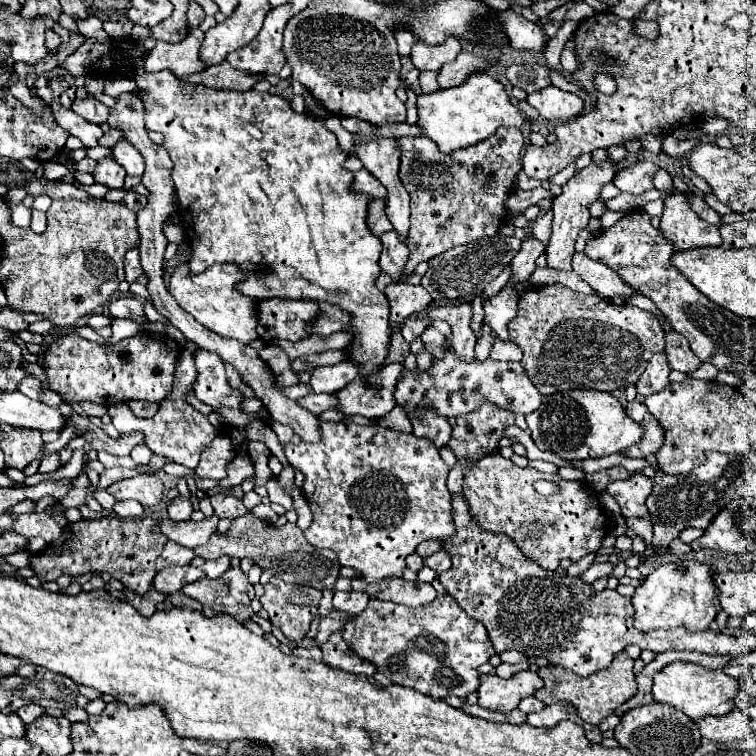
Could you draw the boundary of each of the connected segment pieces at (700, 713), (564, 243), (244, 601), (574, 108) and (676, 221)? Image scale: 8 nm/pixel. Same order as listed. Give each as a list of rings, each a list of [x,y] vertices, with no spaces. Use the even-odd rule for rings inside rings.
[[[672,662],[654,676],[652,696],[656,702],[668,702],[674,708],[686,712],[688,718],[698,720],[704,716],[722,716],[734,710],[734,698],[738,694],[738,682],[724,674],[722,668],[708,670],[692,662]]]
[[[606,160],[604,164],[600,166],[586,166],[582,172],[574,174],[564,186],[562,186],[562,194],[558,198],[552,200],[552,212],[554,212],[554,222],[552,222],[552,236],[550,236],[550,242],[548,242],[548,248],[546,248],[546,256],[548,256],[548,266],[550,268],[562,268],[562,270],[570,270],[570,262],[572,262],[572,256],[574,256],[574,242],[580,234],[582,228],[588,226],[588,220],[590,220],[590,212],[588,212],[588,204],[592,204],[602,186],[612,182],[612,178],[616,176],[616,170],[618,166],[612,164],[610,160]]]
[[[230,568],[228,572],[224,572],[224,576],[216,580],[202,578],[182,588],[182,592],[198,600],[202,606],[212,608],[218,614],[226,612],[234,616],[238,622],[244,622],[254,612],[250,608],[250,600],[254,598],[254,588],[240,568]]]
[[[548,86],[530,94],[528,104],[532,104],[540,112],[540,116],[546,120],[576,118],[584,108],[584,102],[580,96],[564,92],[556,86]]]
[[[682,192],[668,194],[664,198],[664,204],[666,208],[662,214],[660,232],[666,240],[672,242],[674,250],[708,248],[722,244],[718,226],[700,220],[688,206],[688,200]]]

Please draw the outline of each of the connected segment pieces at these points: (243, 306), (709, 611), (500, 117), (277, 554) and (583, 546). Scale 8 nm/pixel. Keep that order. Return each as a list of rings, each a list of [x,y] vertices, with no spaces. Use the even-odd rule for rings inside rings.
[[[180,264],[168,282],[168,292],[176,298],[178,306],[192,314],[196,322],[200,322],[204,328],[216,332],[224,338],[240,340],[242,344],[252,344],[258,340],[256,334],[256,316],[254,316],[254,304],[256,300],[242,296],[234,284],[244,280],[244,272],[236,264],[214,264],[214,268],[204,270],[202,274],[192,274],[186,264]]]
[[[682,560],[680,564],[662,564],[642,580],[642,584],[632,596],[632,606],[636,610],[634,626],[642,632],[676,626],[684,626],[692,632],[706,630],[718,614],[714,606],[716,594],[718,590],[714,586],[714,574],[710,564],[702,564],[696,560]]]
[[[472,74],[462,86],[456,88],[418,94],[418,106],[418,126],[422,130],[422,136],[436,142],[436,146],[444,154],[452,154],[486,140],[500,126],[520,128],[524,122],[520,110],[510,102],[504,86],[488,74]]]
[[[244,514],[232,522],[232,526],[224,534],[212,534],[212,540],[208,544],[202,544],[200,548],[194,548],[196,556],[200,558],[250,558],[258,568],[270,570],[274,576],[292,582],[292,584],[304,584],[310,588],[330,590],[334,592],[334,582],[338,578],[340,562],[332,550],[318,550],[310,544],[306,544],[304,534],[296,532],[296,524],[286,524],[282,528],[274,528],[272,524],[266,524],[264,520],[258,520],[252,514]]]
[[[488,454],[466,472],[462,496],[466,496],[468,512],[476,524],[482,524],[488,532],[508,536],[528,560],[546,570],[556,570],[562,558],[576,562],[586,554],[598,552],[610,528],[610,520],[590,486],[578,480],[564,480],[558,474],[540,474],[534,468],[520,468],[500,454]],[[536,480],[556,482],[560,484],[560,492],[542,496],[532,486]]]

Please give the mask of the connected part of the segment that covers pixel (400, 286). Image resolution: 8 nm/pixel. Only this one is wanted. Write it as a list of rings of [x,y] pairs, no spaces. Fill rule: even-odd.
[[[404,282],[388,284],[384,294],[388,296],[388,302],[390,302],[390,322],[392,324],[400,324],[412,312],[418,312],[432,302],[432,296],[428,294],[426,288],[408,286]]]

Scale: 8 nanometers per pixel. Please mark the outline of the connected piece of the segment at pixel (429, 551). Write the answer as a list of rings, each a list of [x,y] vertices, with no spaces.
[[[424,540],[424,544],[418,544],[418,546],[416,546],[416,554],[420,554],[422,558],[432,556],[432,554],[438,552],[438,550],[442,550],[440,540]]]

